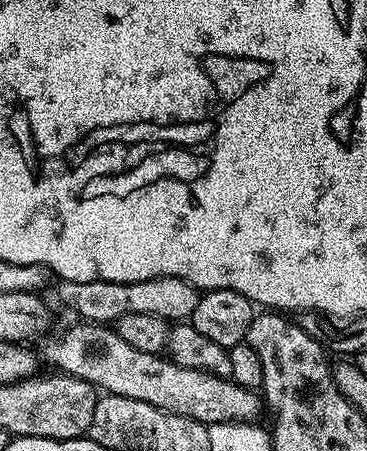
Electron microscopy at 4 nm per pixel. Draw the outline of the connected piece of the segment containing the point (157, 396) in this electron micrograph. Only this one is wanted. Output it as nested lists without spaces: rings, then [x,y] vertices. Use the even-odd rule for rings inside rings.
[[[92,322],[76,323],[62,332],[54,331],[40,341],[40,359],[54,364],[58,373],[83,378],[110,396],[135,398],[164,412],[198,420],[206,426],[253,422],[263,412],[262,397],[252,388],[239,386],[232,378],[184,368],[164,355],[135,350],[135,346],[123,342],[112,327]]]

